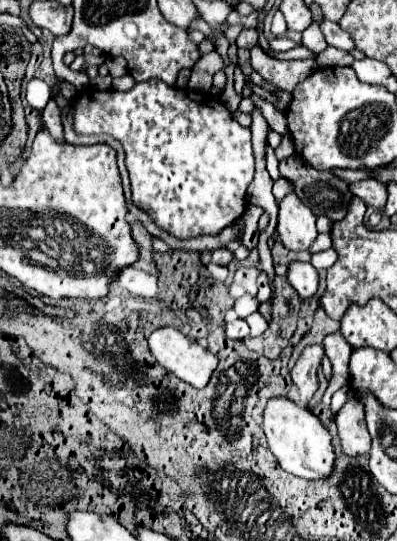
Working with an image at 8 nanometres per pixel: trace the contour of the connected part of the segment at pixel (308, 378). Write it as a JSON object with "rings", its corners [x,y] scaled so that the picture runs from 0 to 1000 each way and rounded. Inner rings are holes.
{"rings":[[[776,638],[756,652],[741,682],[730,686],[741,712],[751,712],[751,719],[756,719],[756,734],[761,734],[766,749],[786,738],[791,723],[801,719],[796,686],[811,671],[811,660],[816,660],[816,641],[811,638]]]}

